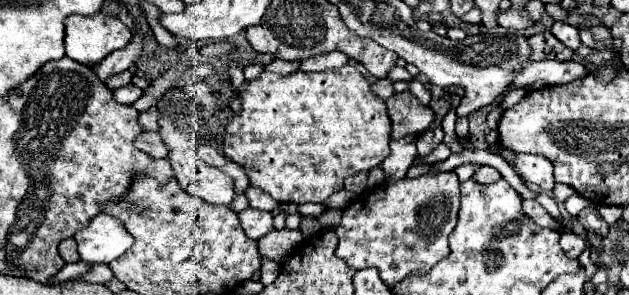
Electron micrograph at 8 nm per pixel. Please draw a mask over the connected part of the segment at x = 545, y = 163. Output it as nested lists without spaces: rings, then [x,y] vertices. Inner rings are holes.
[[[520,154],[516,160],[518,172],[524,176],[526,182],[536,184],[544,192],[550,192],[554,188],[554,174],[552,174],[552,162],[544,156],[536,154]]]

